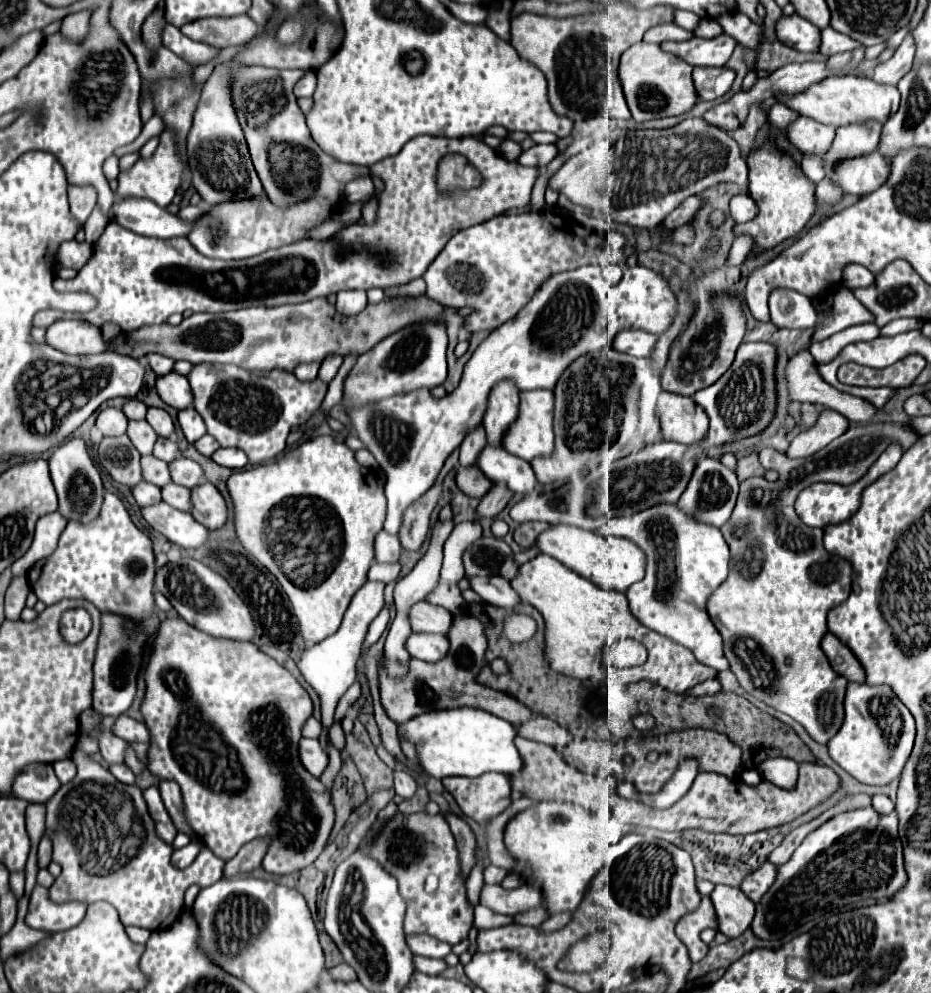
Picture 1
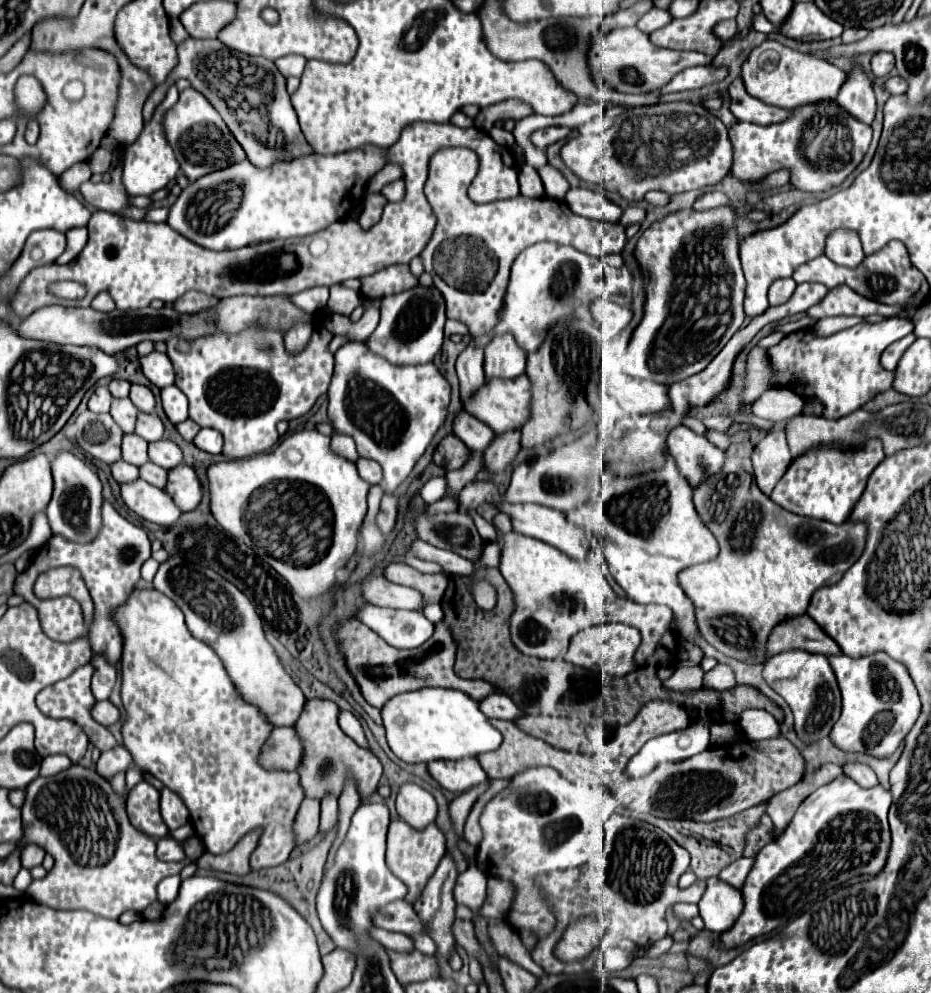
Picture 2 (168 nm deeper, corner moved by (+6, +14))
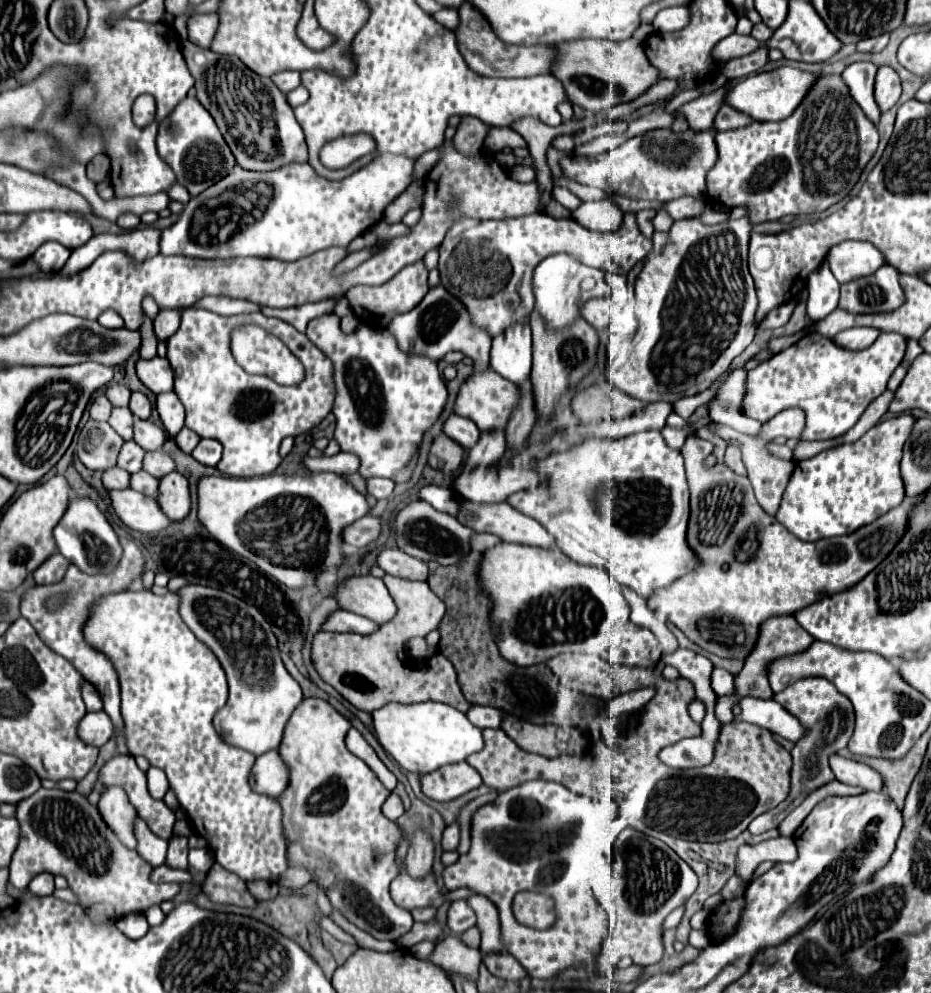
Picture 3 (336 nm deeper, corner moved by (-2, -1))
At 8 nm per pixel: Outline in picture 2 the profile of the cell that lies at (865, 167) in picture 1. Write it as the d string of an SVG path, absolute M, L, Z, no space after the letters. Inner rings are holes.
M836 102L832 104L808 104L808 108L794 110L794 116L786 122L772 126L756 126L750 122L738 122L730 130L734 146L732 174L738 180L760 180L780 168L790 168L790 182L798 190L822 192L840 186L846 176L856 170L868 152L872 140L872 128L844 116Z

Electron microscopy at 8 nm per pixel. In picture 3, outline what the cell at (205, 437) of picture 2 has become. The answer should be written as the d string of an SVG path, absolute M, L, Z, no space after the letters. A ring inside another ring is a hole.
M200 439L192 451L192 457L202 465L216 465L222 457L222 445L214 439Z

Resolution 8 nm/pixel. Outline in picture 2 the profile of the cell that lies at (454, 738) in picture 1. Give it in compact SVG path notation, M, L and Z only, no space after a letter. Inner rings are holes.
M424 688L406 692L384 704L382 720L392 752L404 762L412 764L432 760L460 760L492 752L502 744L502 734L480 710L478 700L472 700L460 690Z

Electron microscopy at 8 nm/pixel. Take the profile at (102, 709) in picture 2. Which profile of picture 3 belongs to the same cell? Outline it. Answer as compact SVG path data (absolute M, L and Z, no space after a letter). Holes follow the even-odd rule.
M104 711L86 713L78 723L78 735L80 739L84 739L84 743L102 747L112 737L112 721L108 719L108 715L104 715Z

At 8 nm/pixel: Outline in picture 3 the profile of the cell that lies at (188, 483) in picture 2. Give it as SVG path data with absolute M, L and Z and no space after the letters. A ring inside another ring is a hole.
M178 471L164 475L160 479L156 501L170 521L182 521L190 511L190 489L186 477Z

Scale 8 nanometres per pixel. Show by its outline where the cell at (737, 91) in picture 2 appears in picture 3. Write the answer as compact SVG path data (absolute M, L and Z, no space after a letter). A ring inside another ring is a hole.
M726 103L720 107L720 111L716 113L714 119L714 129L716 131L728 131L728 129L738 129L738 127L746 127L750 125L752 119L748 119L748 115L740 115L738 111L732 111L732 107L728 107Z

